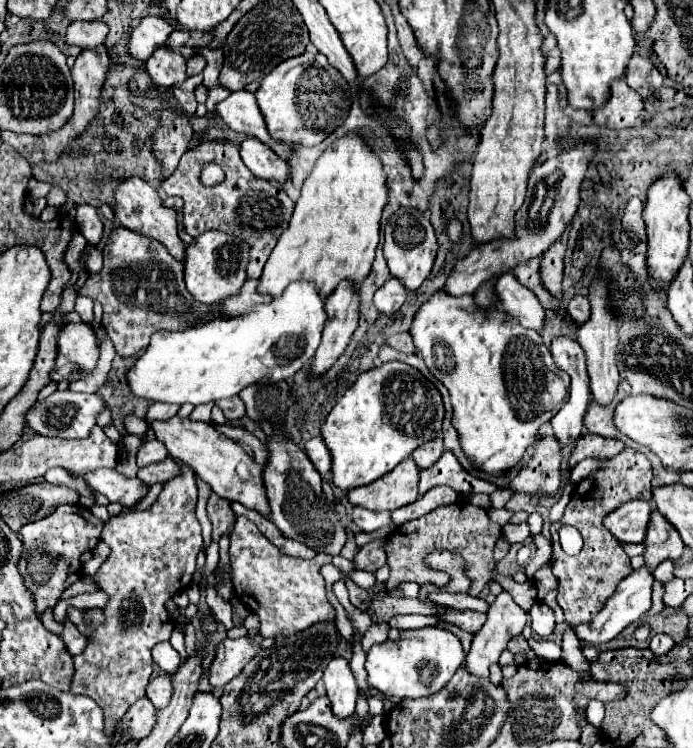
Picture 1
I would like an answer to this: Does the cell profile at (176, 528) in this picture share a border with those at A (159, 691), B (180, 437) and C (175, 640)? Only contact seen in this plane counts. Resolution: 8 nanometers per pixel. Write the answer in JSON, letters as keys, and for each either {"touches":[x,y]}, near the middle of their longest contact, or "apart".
{"A":{"touches":[147,684]},"B":{"touches":[191,469]},"C":{"touches":[171,632]}}

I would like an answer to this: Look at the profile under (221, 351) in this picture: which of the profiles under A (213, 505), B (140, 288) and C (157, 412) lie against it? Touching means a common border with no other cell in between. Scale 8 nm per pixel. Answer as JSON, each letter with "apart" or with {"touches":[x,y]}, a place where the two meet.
{"A":"apart","B":{"touches":[171,330]},"C":{"touches":[167,402]}}

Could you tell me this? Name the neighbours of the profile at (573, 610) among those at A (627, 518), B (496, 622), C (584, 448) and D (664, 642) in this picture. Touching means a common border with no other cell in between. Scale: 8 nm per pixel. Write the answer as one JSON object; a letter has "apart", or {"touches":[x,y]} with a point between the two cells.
{"A":{"touches":[616,509]},"B":"apart","C":{"touches":[614,455]},"D":"apart"}

